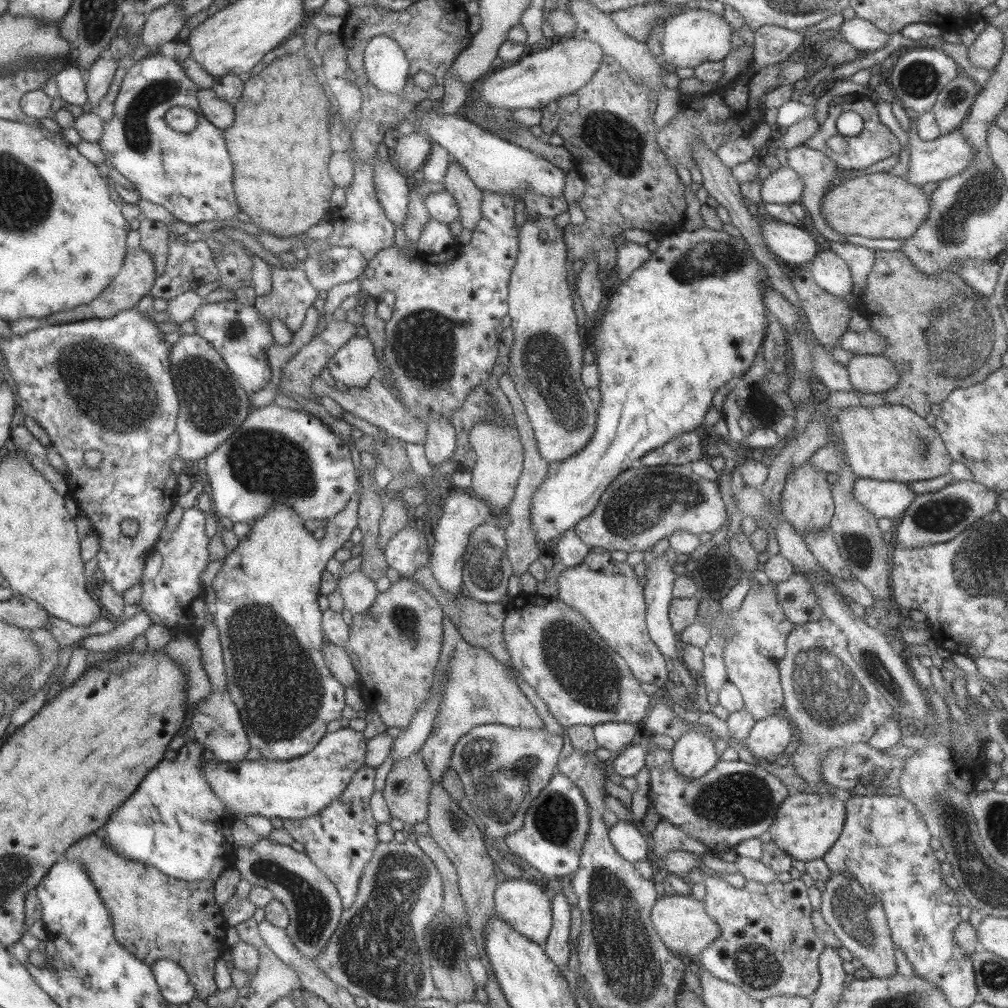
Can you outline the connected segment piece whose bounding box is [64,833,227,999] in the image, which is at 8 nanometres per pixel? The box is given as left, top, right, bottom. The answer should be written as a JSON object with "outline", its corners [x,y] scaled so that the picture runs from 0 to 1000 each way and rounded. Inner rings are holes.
{"outline":[[[96,826],[79,832],[63,846],[63,853],[73,853],[73,851],[80,853],[86,870],[90,872],[92,880],[96,882],[96,889],[100,891],[110,911],[112,930],[118,938],[122,938],[136,952],[140,952],[148,958],[152,956],[152,953],[158,951],[171,952],[176,955],[188,970],[193,981],[193,989],[204,991],[213,982],[216,982],[211,974],[211,958],[225,940],[222,927],[224,915],[219,901],[212,895],[212,881],[209,873],[186,875],[162,867],[156,861],[146,857],[122,852],[112,846]]]}

